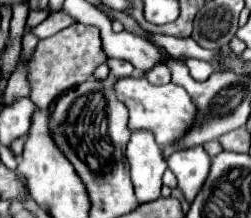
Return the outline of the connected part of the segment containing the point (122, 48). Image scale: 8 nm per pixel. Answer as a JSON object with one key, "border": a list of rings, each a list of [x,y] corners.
{"border":[[[105,18],[105,26],[101,26],[101,40],[103,40],[103,50],[107,52],[109,58],[121,58],[129,60],[137,72],[145,74],[157,64],[165,64],[167,56],[159,52],[153,44],[143,40],[141,36],[135,36],[127,30],[113,34],[111,22]]]}

